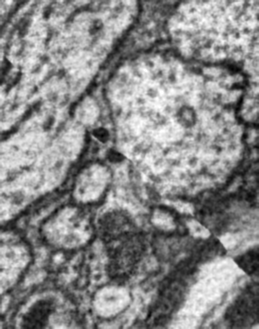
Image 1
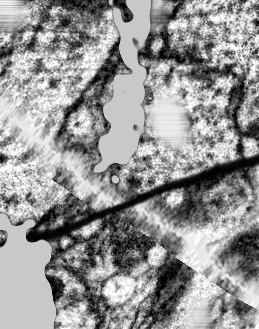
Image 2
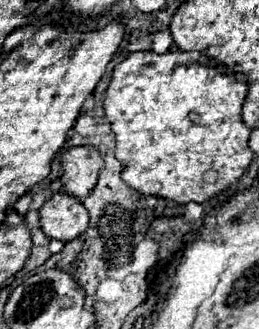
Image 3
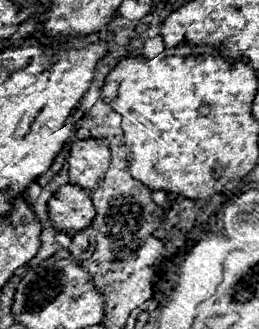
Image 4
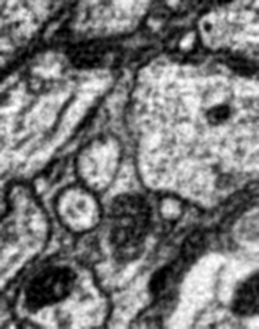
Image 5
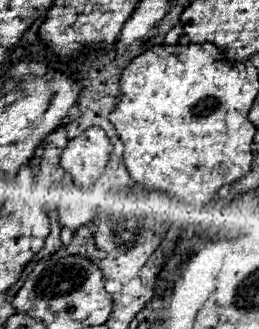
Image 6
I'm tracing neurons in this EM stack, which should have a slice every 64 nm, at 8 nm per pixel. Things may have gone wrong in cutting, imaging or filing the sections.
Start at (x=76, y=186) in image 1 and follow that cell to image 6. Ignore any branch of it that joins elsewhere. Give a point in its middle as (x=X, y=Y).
(x=86, y=157)

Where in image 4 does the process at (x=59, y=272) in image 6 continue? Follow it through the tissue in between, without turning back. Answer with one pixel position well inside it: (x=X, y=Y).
(x=61, y=298)

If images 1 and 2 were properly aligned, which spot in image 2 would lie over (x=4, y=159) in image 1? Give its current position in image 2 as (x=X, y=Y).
(x=15, y=172)

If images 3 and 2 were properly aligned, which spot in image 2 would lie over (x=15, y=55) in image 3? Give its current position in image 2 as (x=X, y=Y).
(x=10, y=43)

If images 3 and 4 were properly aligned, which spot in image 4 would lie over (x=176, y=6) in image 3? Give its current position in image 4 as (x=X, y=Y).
(x=166, y=15)

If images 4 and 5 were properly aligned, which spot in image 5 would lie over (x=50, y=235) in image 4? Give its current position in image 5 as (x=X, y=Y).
(x=53, y=238)

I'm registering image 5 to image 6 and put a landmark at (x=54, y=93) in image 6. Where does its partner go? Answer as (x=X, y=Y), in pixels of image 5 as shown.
(x=70, y=96)

